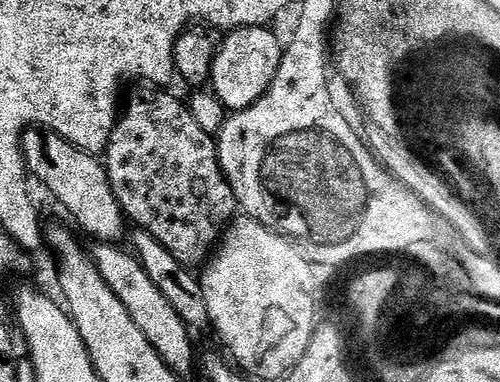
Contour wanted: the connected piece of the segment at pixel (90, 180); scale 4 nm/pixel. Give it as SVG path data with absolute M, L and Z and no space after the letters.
M37 126L22 133L22 153L26 159L27 173L35 181L38 179L66 207L67 214L88 235L95 236L95 241L118 244L125 236L127 239L126 213L112 190L105 163L95 153L80 150L64 137Z

